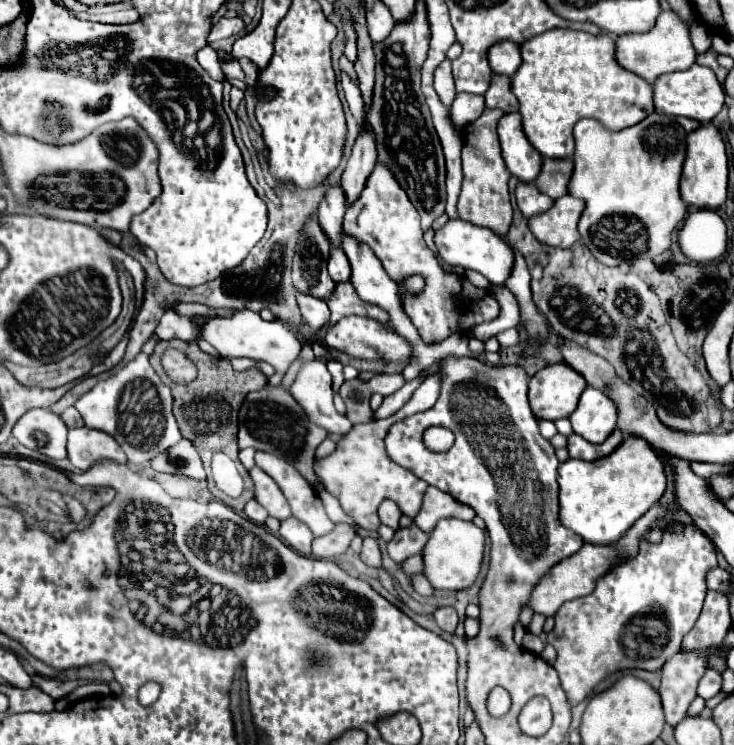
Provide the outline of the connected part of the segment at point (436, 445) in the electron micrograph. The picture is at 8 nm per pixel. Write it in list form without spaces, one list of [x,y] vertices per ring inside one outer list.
[[[434,426],[434,428],[428,428],[424,432],[424,444],[426,444],[428,450],[444,452],[444,450],[448,450],[452,446],[452,442],[454,442],[454,434],[450,430],[446,430],[446,428]]]

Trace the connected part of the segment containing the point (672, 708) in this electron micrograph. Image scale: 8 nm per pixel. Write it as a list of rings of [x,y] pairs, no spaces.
[[[714,650],[708,652],[678,652],[670,664],[666,664],[662,668],[662,684],[660,684],[660,696],[662,696],[662,706],[664,706],[664,714],[666,714],[666,722],[676,728],[682,718],[688,716],[688,706],[690,702],[696,698],[696,684],[702,678],[702,674],[708,668],[708,656]]]

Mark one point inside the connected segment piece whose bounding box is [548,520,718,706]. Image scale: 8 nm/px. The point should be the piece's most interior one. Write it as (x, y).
(641, 609)

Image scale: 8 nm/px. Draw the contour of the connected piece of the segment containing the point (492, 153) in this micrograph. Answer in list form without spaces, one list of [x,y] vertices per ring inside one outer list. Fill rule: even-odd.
[[[484,110],[478,120],[464,126],[462,130],[462,168],[464,182],[458,198],[458,216],[468,222],[476,222],[478,226],[486,226],[496,234],[506,234],[512,222],[512,206],[508,198],[508,178],[510,172],[502,160],[500,140],[496,134],[496,124],[502,118],[502,110]]]

